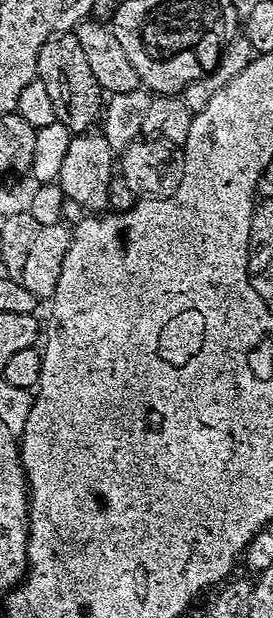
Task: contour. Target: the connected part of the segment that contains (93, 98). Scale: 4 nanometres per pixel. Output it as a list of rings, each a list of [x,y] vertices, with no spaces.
[[[73,31],[51,36],[44,42],[38,59],[37,79],[48,86],[52,106],[56,106],[56,121],[63,124],[70,134],[85,134],[99,123],[104,109],[104,90],[96,82],[96,74],[92,74],[88,57]]]

